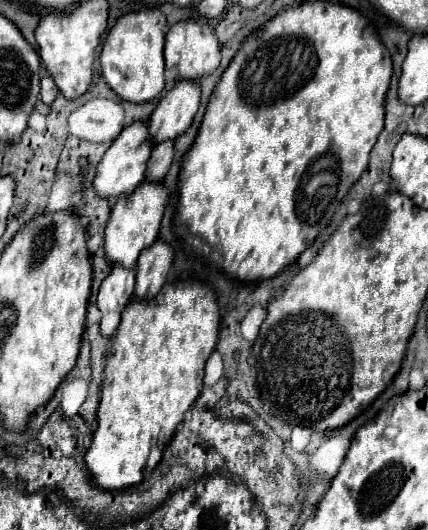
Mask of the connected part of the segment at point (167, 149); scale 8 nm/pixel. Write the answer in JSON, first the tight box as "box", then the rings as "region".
{"box":[146,140,174,180],"region":[[[164,140],[164,142],[158,142],[154,148],[152,148],[152,156],[148,160],[148,172],[146,172],[146,180],[164,180],[166,172],[170,170],[172,166],[172,160],[174,160],[174,140]]]}

